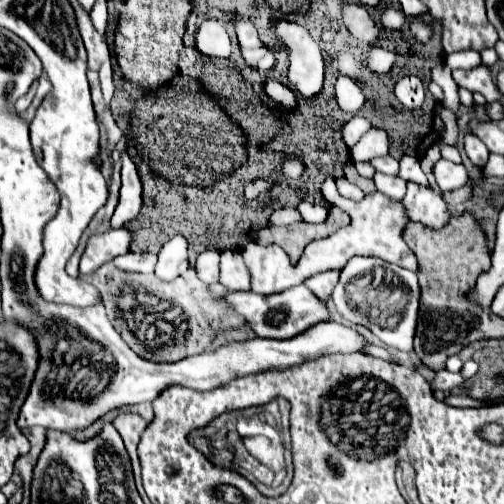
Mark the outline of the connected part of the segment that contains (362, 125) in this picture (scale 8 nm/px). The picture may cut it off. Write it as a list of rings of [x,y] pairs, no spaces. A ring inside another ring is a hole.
[[[354,115],[350,121],[344,123],[344,129],[342,129],[342,135],[344,135],[344,141],[348,147],[354,147],[358,143],[358,139],[370,129],[370,121],[364,119],[362,115]]]

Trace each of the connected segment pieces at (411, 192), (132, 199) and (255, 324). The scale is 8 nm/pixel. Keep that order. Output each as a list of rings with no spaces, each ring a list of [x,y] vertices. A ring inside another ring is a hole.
[[[410,181],[402,203],[408,209],[410,221],[420,221],[428,227],[442,227],[442,223],[448,219],[448,211],[440,193],[430,185],[418,185]]]
[[[122,153],[122,187],[120,187],[120,201],[116,205],[116,211],[110,219],[110,225],[114,229],[124,227],[128,221],[132,221],[142,207],[142,185],[138,179],[136,165],[130,161],[126,153]]]
[[[304,285],[286,289],[276,295],[258,295],[254,291],[232,291],[222,297],[222,301],[236,313],[240,315],[258,337],[268,337],[268,339],[290,339],[298,335],[300,331],[306,331],[306,327],[312,327],[314,323],[328,321],[328,309],[310,295],[310,291]]]

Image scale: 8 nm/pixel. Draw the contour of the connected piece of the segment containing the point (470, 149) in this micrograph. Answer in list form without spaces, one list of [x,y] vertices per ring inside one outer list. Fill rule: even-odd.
[[[472,133],[464,135],[464,151],[466,151],[468,159],[475,167],[484,167],[488,163],[488,149],[486,149],[486,145]]]

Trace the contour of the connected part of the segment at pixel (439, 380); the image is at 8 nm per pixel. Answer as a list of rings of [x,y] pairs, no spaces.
[[[438,371],[436,379],[430,383],[434,391],[450,391],[454,387],[458,387],[464,379],[460,377],[460,373],[450,373],[450,371]]]

